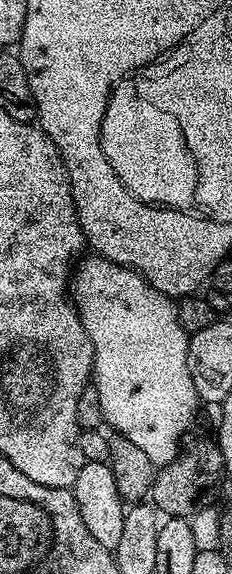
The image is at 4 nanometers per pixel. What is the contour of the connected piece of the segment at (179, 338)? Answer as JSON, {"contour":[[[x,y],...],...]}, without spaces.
{"contour":[[[94,253],[78,260],[69,290],[81,317],[81,325],[85,325],[85,333],[89,333],[89,341],[93,345],[93,386],[99,394],[104,424],[108,428],[111,426],[112,432],[129,437],[129,441],[144,451],[145,457],[149,457],[155,468],[169,465],[179,456],[179,438],[190,429],[195,410],[201,407],[199,394],[189,373],[189,333],[179,320],[176,300],[151,287],[146,277],[132,267],[122,267]]]}

